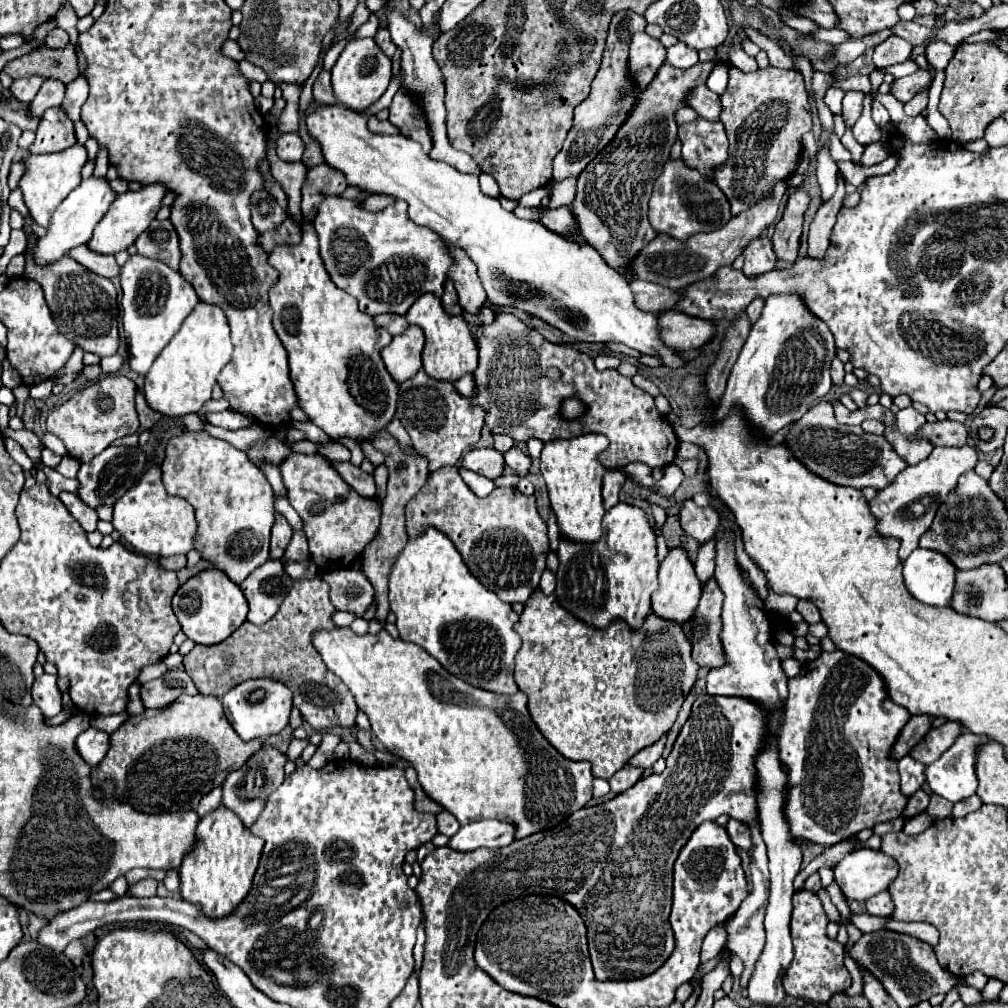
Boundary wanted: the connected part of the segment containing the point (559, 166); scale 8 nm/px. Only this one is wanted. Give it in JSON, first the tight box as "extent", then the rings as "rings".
{"extent":[553,10,647,182],"rings":[[[631,10],[617,12],[611,18],[603,62],[593,80],[591,94],[577,106],[573,126],[565,138],[561,152],[553,160],[553,180],[555,182],[561,182],[565,178],[577,178],[577,174],[581,174],[581,170],[585,170],[585,166],[613,140],[613,134],[619,130],[629,108],[637,100],[635,88],[631,86],[629,74],[627,74],[627,54],[629,54],[631,34],[637,30],[645,30],[645,26],[647,26],[645,18],[639,14],[633,14]]]}

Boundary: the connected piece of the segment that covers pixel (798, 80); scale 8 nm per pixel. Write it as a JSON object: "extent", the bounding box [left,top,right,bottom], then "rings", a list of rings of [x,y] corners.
{"extent":[715,66,811,216],"rings":[[[731,66],[729,68],[729,84],[725,92],[721,94],[721,122],[725,124],[727,136],[729,136],[729,158],[723,168],[715,172],[717,186],[723,190],[731,204],[733,216],[747,210],[757,202],[757,198],[773,186],[773,182],[789,178],[795,172],[797,154],[801,152],[801,136],[811,130],[811,106],[807,102],[807,90],[803,76],[795,70],[781,70],[781,68],[765,68],[751,74],[745,74],[743,70]]]}

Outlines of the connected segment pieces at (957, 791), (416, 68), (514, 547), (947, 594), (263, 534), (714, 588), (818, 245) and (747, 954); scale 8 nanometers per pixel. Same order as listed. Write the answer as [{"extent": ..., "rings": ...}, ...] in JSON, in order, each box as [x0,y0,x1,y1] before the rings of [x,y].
[{"extent":[925,732,991,802],"rings":[[[963,732],[955,744],[933,764],[927,766],[925,776],[931,790],[949,802],[959,802],[977,790],[975,760],[979,748],[991,740],[985,734]]]},{"extent":[387,10,481,174],"rings":[[[389,10],[387,12],[387,18],[389,18],[389,32],[391,32],[391,38],[393,42],[403,50],[403,58],[401,58],[401,68],[405,72],[405,78],[401,82],[403,88],[411,90],[419,100],[421,104],[425,106],[425,114],[427,114],[427,120],[429,120],[429,128],[431,128],[431,138],[433,138],[433,150],[431,150],[431,158],[433,160],[441,160],[441,162],[449,162],[451,166],[455,166],[459,172],[465,172],[465,174],[481,174],[479,166],[475,164],[473,158],[469,158],[469,154],[465,152],[459,152],[455,150],[449,140],[447,140],[447,134],[445,134],[445,106],[443,106],[443,96],[445,96],[445,84],[443,84],[443,74],[431,54],[431,46],[433,46],[433,36],[415,28],[407,18],[403,18],[397,10]]]},{"extent":[405,466,549,604],"rings":[[[445,466],[431,472],[427,484],[407,502],[405,518],[409,538],[425,534],[427,528],[449,536],[469,572],[503,602],[523,604],[539,586],[549,538],[535,496],[525,496],[517,488],[495,488],[487,498],[479,498],[463,482],[457,466]]]},{"extent":[903,548,957,606],"rings":[[[915,548],[903,562],[905,586],[913,598],[931,606],[949,606],[955,590],[957,568],[935,550]]]},{"extent":[161,432,275,584],"rings":[[[185,432],[169,440],[161,468],[167,492],[185,498],[195,508],[195,548],[203,554],[203,558],[211,560],[215,568],[223,570],[237,584],[241,584],[255,568],[269,560],[269,532],[275,522],[275,496],[265,474],[249,458],[245,458],[241,450],[205,432]]]},{"extent":[689,578,725,668],"rings":[[[715,578],[703,584],[701,602],[689,620],[701,628],[701,638],[693,642],[693,660],[699,666],[721,668],[725,664],[725,648],[721,648],[721,606],[723,594]]]},{"extent":[809,176,847,258],"rings":[[[837,176],[837,192],[833,194],[831,200],[823,202],[823,206],[817,210],[811,228],[809,228],[809,254],[813,254],[813,258],[823,258],[827,246],[829,246],[829,234],[831,228],[835,224],[835,216],[843,206],[843,198],[845,198],[847,190],[845,190],[845,178]]]},{"extent":[725,830,769,988],"rings":[[[751,830],[753,834],[753,846],[749,848],[749,858],[751,858],[751,882],[753,882],[753,890],[749,892],[749,896],[743,900],[741,908],[735,912],[735,916],[727,922],[727,944],[725,948],[733,952],[735,956],[739,956],[743,960],[743,974],[741,974],[741,988],[745,988],[749,984],[749,978],[753,976],[753,966],[757,962],[757,956],[761,956],[761,950],[765,946],[765,930],[763,930],[763,914],[765,914],[765,904],[767,904],[767,896],[769,896],[769,870],[767,870],[767,850],[765,850],[765,842],[761,838],[759,830]]]}]

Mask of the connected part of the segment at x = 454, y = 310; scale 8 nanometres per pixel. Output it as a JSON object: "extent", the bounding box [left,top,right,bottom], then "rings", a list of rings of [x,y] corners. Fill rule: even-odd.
{"extent":[443,280,463,314],"rings":[[[451,280],[445,282],[445,294],[443,294],[443,308],[449,312],[449,314],[463,314],[463,308],[459,306],[457,302],[457,290],[453,286]]]}

